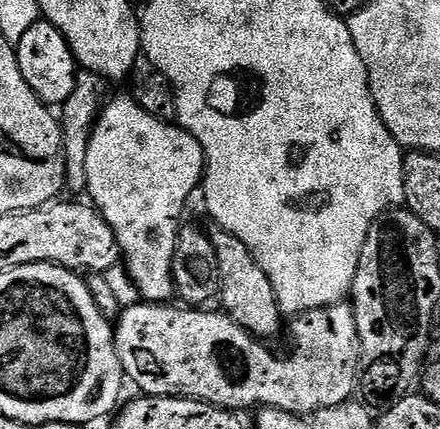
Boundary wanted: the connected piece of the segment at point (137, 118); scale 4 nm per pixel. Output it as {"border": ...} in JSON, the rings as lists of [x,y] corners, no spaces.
{"border":[[[114,100],[110,105],[105,105],[101,114],[97,117],[93,125],[93,131],[90,133],[90,144],[87,146],[87,164],[86,164],[86,187],[88,189],[89,199],[93,207],[97,208],[106,221],[110,223],[114,230],[114,236],[118,239],[121,255],[124,257],[124,268],[130,271],[130,276],[134,279],[136,287],[142,291],[141,299],[146,302],[170,302],[176,296],[176,283],[174,280],[175,261],[178,254],[178,234],[184,227],[182,215],[186,212],[186,203],[190,200],[190,195],[194,191],[199,191],[200,185],[204,180],[206,171],[206,149],[200,146],[200,142],[191,132],[174,122],[167,122],[148,114],[141,104],[130,100]]]}

